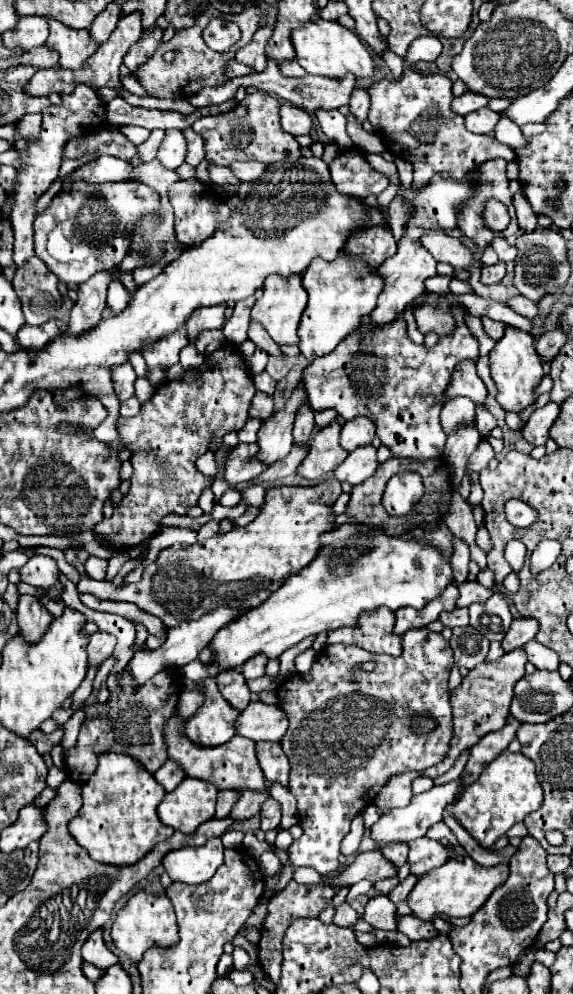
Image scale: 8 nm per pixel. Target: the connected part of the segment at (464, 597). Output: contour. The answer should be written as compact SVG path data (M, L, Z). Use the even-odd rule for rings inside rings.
M466 581L466 583L460 583L458 585L458 591L460 591L460 597L456 601L456 607L470 607L472 603L478 603L478 601L486 601L492 591L482 587L480 583L476 581Z

